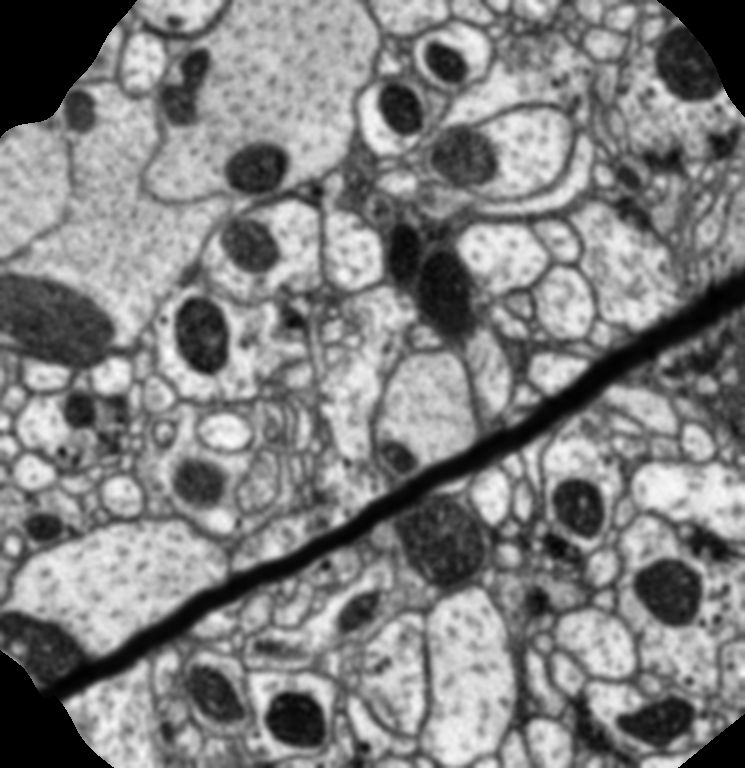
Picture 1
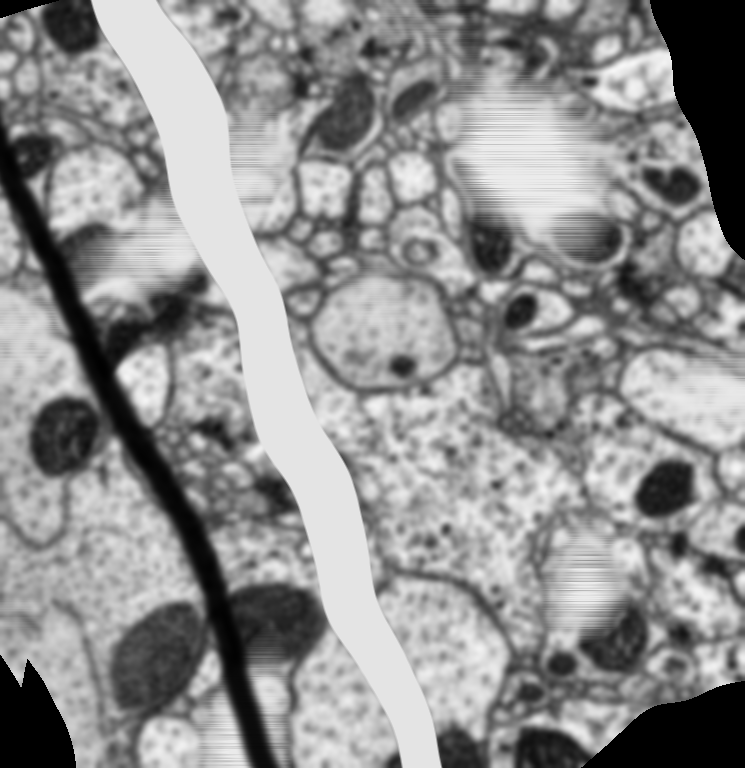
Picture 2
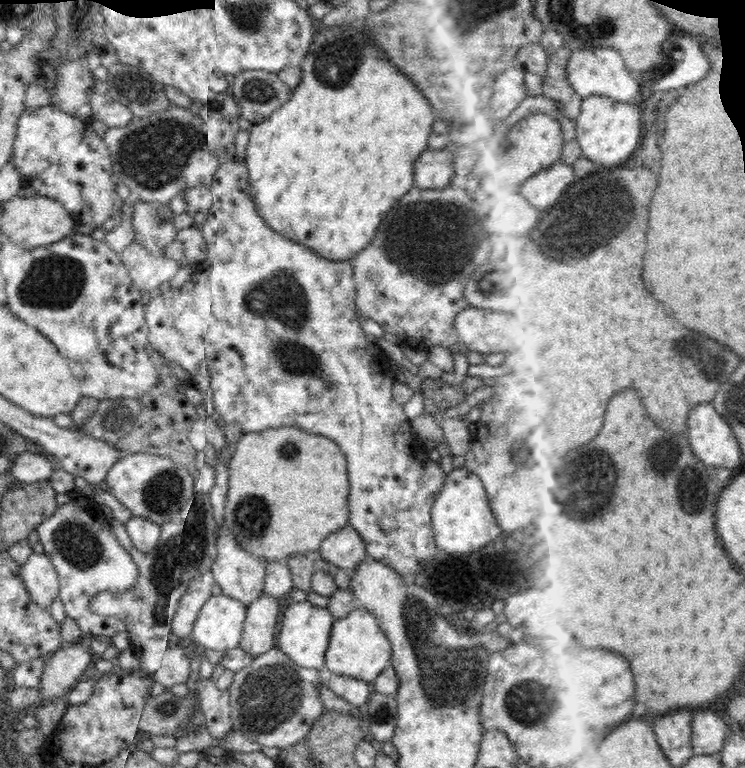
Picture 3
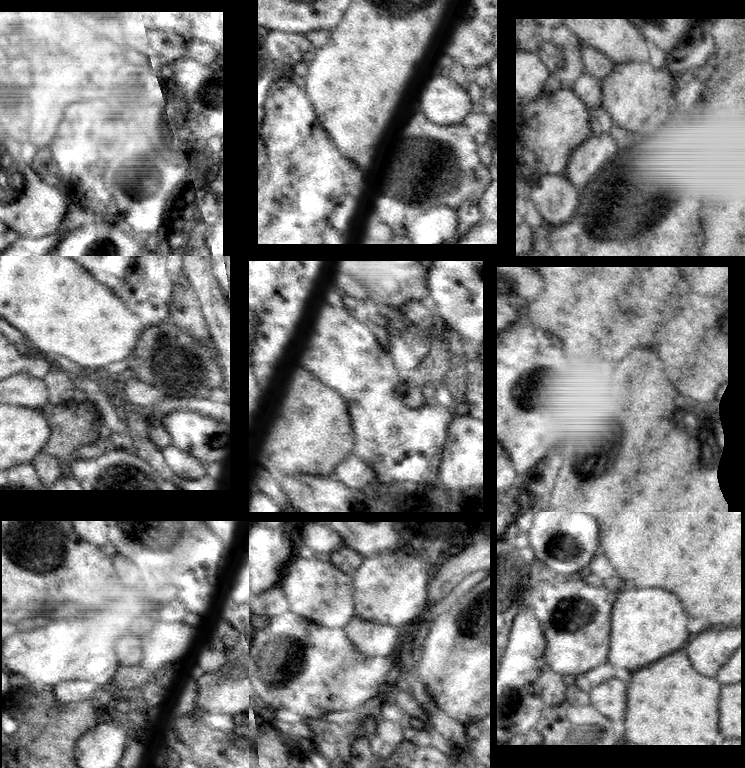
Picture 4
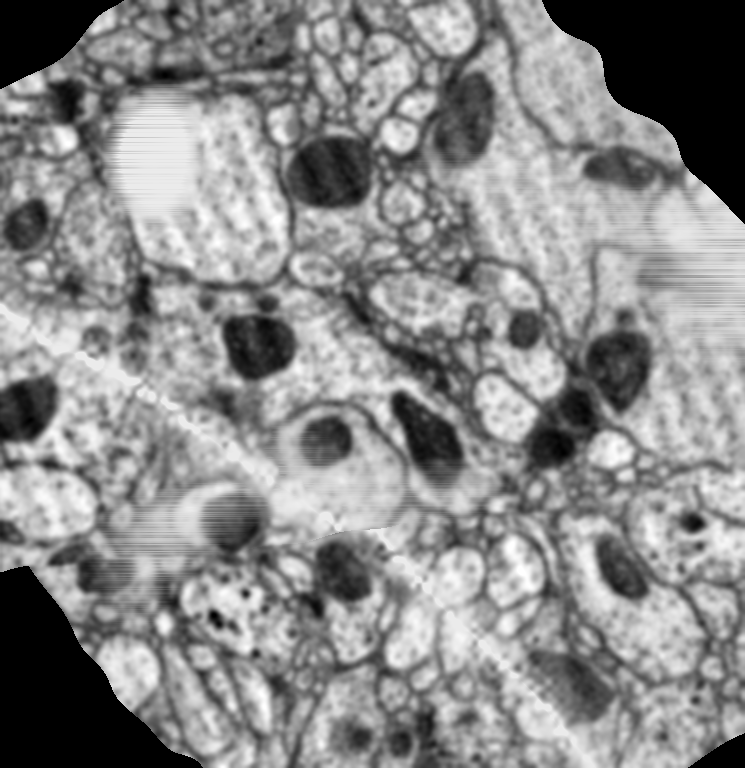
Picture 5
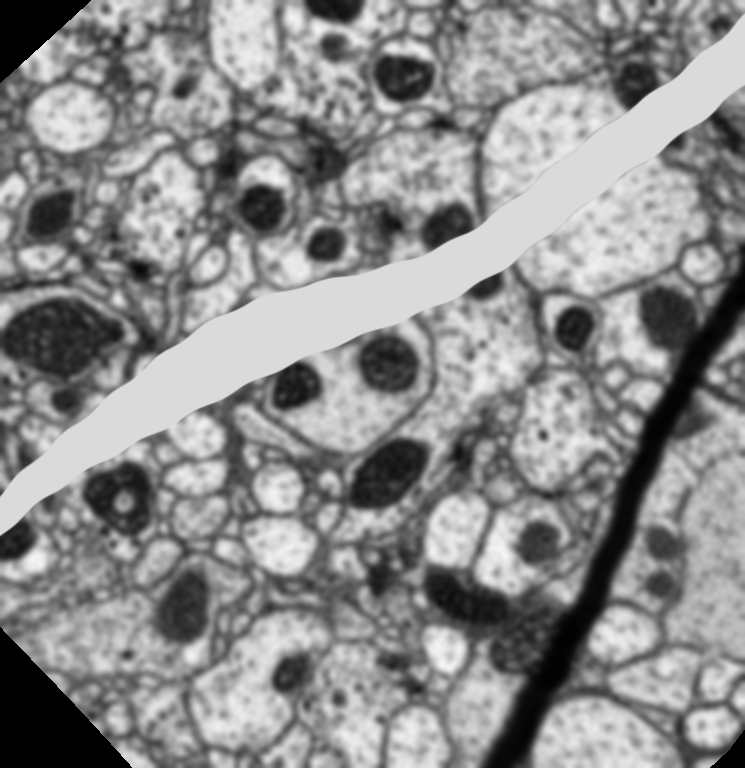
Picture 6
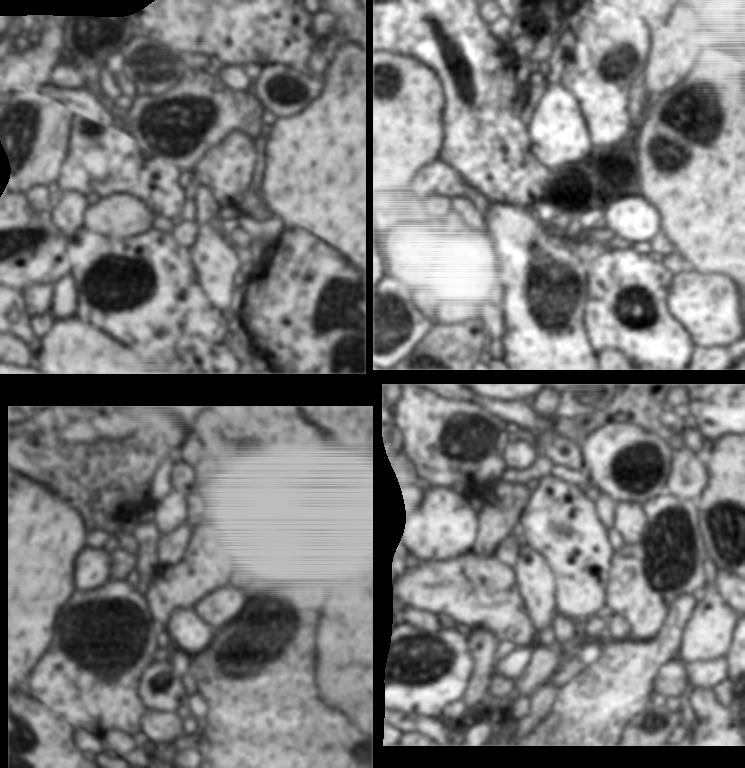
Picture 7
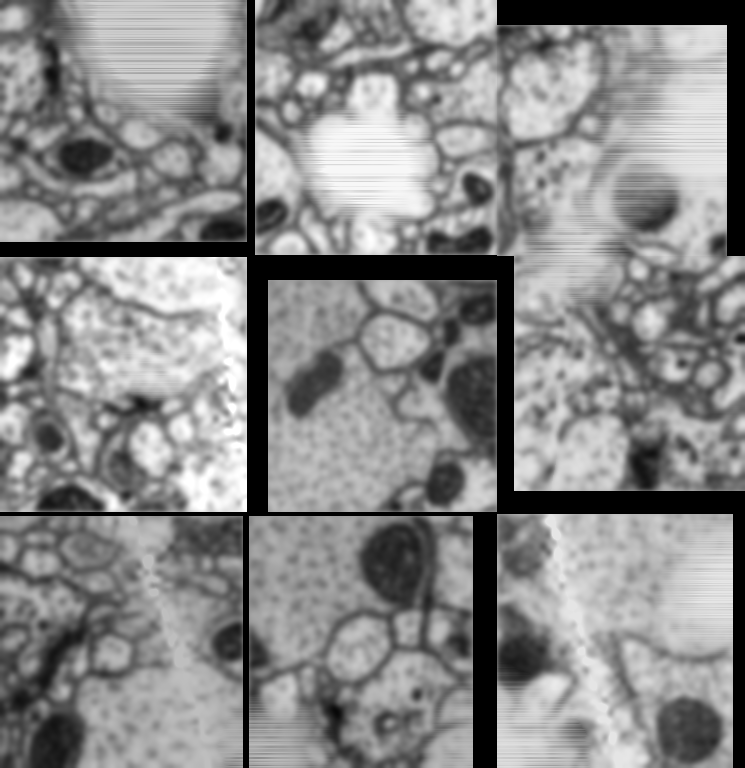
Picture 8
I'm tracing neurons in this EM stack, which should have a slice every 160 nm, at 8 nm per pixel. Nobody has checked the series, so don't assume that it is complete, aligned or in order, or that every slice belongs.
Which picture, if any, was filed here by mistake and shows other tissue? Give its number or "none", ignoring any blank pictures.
none

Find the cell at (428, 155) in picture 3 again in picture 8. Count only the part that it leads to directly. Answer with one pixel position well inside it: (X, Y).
(111, 652)

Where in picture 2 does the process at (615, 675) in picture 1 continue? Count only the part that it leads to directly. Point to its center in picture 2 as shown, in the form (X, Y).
(706, 242)

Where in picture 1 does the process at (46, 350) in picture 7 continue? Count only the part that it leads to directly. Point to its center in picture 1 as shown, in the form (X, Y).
(474, 685)

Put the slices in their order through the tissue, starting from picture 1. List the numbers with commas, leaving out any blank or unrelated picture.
1, 4, 2, 3, 7, 5, 6, 8

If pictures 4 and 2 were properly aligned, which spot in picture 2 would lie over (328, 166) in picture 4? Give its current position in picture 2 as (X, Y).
(468, 591)

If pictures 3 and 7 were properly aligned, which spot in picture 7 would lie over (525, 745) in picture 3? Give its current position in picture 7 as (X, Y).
(647, 345)

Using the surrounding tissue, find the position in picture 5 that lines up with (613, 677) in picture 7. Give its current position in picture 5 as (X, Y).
(346, 709)

